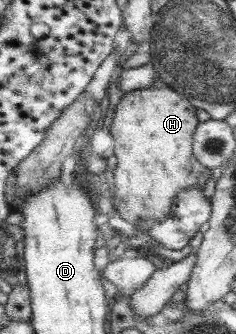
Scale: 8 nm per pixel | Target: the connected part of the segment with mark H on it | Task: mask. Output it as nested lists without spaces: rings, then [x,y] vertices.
[[[157,77],[149,87],[126,93],[117,106],[110,132],[115,141],[114,155],[120,159],[117,161],[120,165],[114,171],[115,194],[112,200],[122,219],[133,227],[138,229],[146,220],[164,220],[171,215],[172,205],[175,205],[176,196],[180,192],[192,186],[202,189],[211,177],[212,171],[200,165],[192,151],[198,123],[195,111],[195,107],[182,94],[175,93]]]

